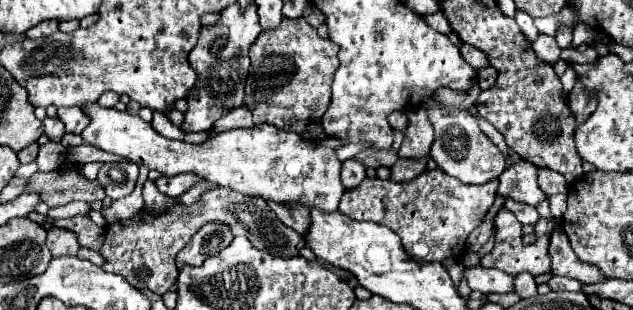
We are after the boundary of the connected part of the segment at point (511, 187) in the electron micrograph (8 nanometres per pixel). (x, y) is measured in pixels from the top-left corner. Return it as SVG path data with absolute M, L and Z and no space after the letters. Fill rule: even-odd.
M517 161L499 175L497 195L503 199L515 199L519 203L537 205L545 199L545 193L537 185L537 167L527 161Z

